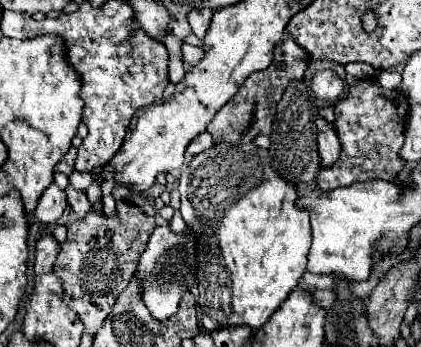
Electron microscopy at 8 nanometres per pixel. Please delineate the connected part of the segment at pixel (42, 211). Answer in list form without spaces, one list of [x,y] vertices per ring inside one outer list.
[[[51,184],[39,198],[35,212],[33,212],[33,220],[41,222],[41,224],[55,224],[63,212],[67,208],[67,198],[65,192],[59,190],[55,184]]]

